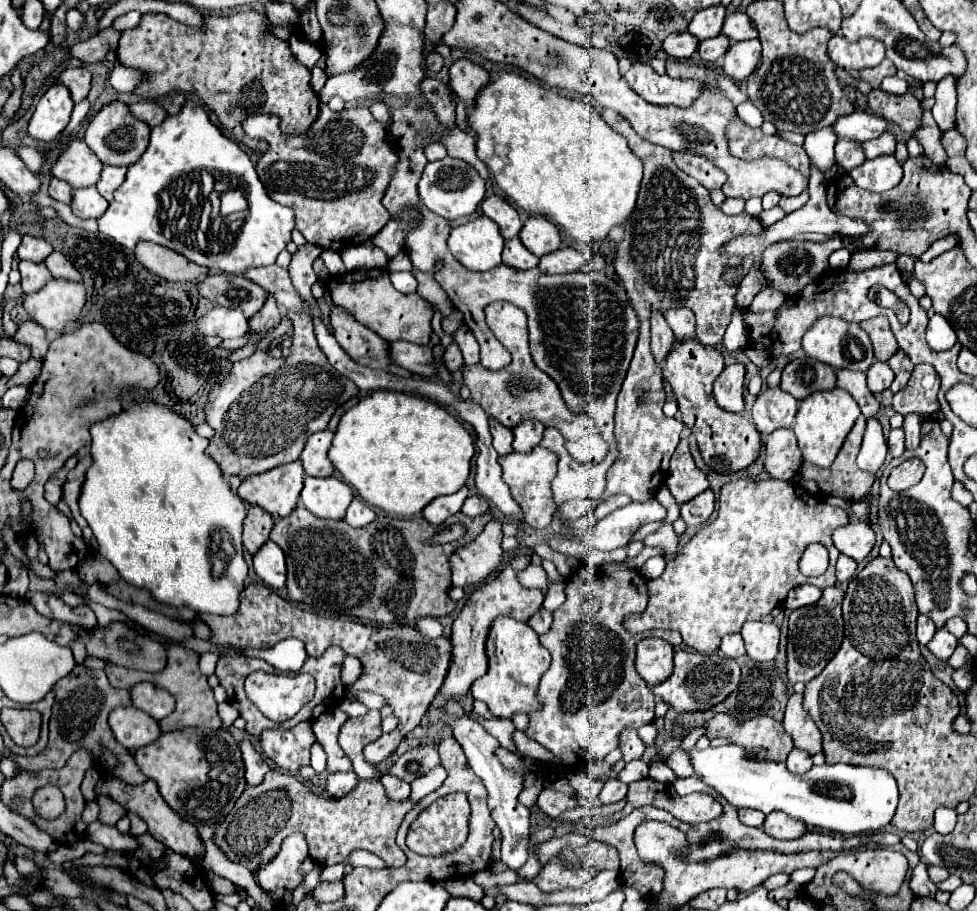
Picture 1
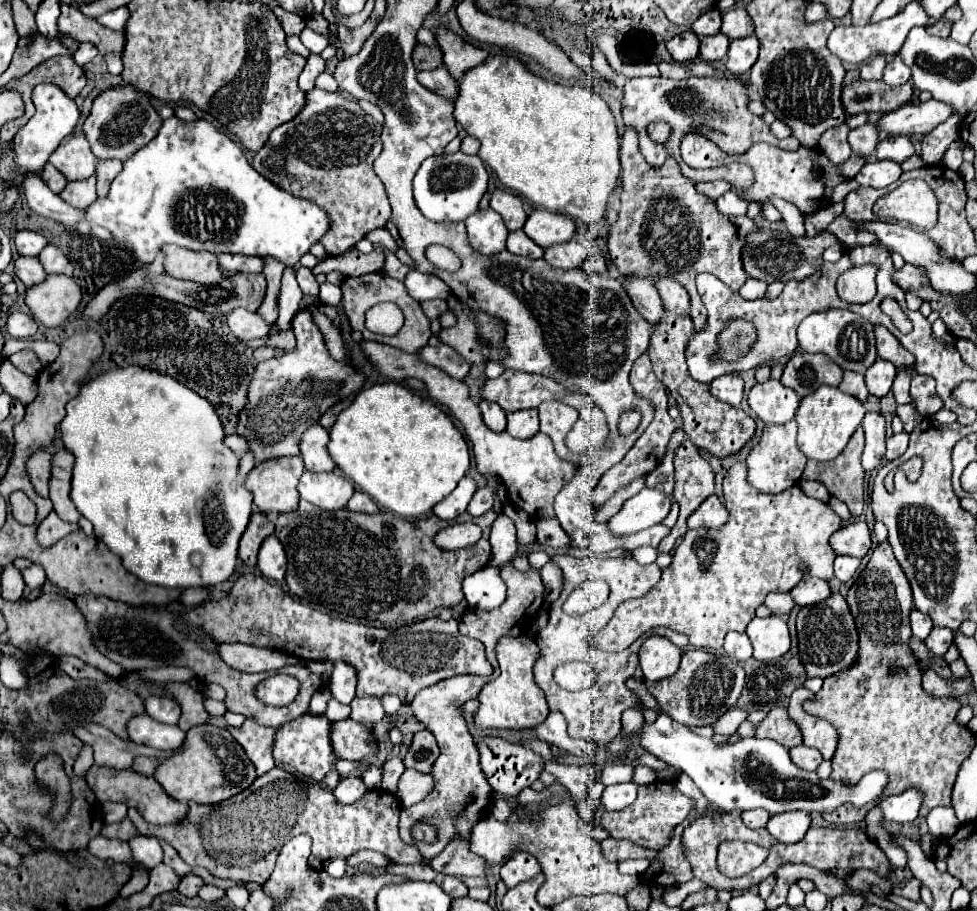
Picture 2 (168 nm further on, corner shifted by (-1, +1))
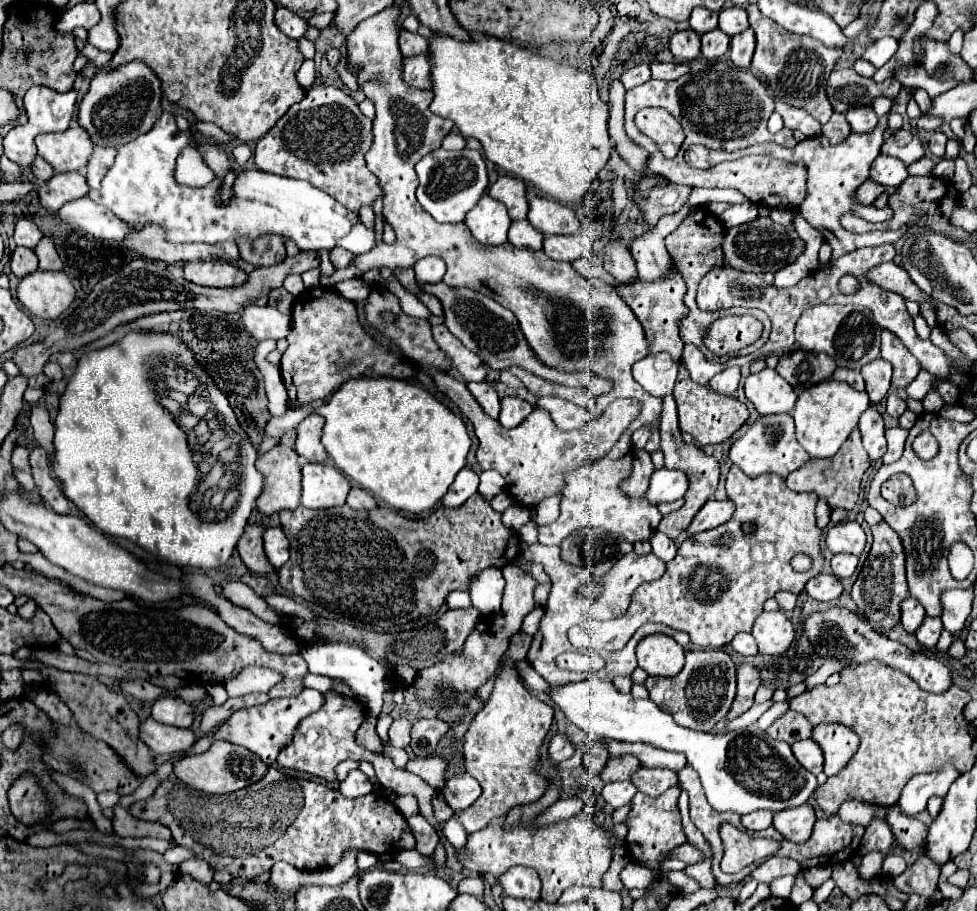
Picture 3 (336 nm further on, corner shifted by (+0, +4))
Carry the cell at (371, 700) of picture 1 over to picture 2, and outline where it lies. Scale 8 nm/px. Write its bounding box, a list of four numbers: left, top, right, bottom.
[380,695,402,715]

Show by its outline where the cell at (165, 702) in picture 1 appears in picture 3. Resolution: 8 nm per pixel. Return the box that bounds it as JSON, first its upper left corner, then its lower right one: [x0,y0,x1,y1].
[151,696,195,728]

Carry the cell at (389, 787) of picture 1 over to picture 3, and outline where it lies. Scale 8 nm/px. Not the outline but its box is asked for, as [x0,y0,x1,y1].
[377,714,393,742]

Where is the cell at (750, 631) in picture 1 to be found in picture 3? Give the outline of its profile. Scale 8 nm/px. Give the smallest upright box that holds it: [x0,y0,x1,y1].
[751,610,795,656]

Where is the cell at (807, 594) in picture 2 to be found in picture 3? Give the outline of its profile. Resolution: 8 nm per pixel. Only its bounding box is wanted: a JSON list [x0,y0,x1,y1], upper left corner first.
[805,574,843,602]

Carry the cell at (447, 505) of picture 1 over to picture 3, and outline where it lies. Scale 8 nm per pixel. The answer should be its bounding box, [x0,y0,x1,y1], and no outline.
[441,466,479,508]

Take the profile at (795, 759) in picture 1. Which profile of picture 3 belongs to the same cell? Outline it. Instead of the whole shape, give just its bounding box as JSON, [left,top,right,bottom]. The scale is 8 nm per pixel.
[791,738,823,776]

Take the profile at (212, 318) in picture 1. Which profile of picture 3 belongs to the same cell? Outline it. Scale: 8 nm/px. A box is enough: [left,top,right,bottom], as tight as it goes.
[243,306,291,340]

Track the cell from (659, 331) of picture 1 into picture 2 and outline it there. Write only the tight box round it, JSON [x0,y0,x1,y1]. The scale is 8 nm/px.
[622,279,664,325]

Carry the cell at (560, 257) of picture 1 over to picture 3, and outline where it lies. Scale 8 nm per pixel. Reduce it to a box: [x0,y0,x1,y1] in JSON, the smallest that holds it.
[543,234,583,262]

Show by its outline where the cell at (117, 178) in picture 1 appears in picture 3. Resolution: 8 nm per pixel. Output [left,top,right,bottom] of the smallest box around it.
[87,146,117,188]

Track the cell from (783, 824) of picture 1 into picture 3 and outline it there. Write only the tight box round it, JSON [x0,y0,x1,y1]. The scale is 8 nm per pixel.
[773,804,815,842]

